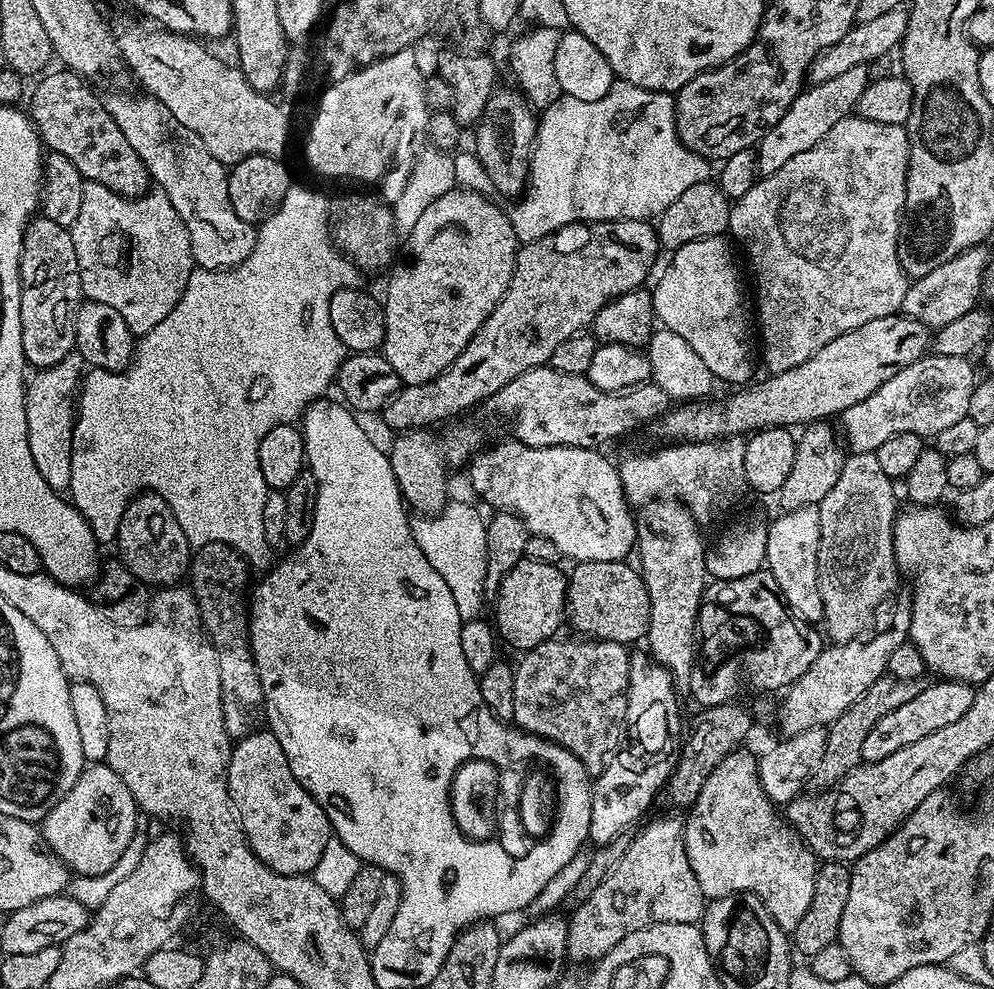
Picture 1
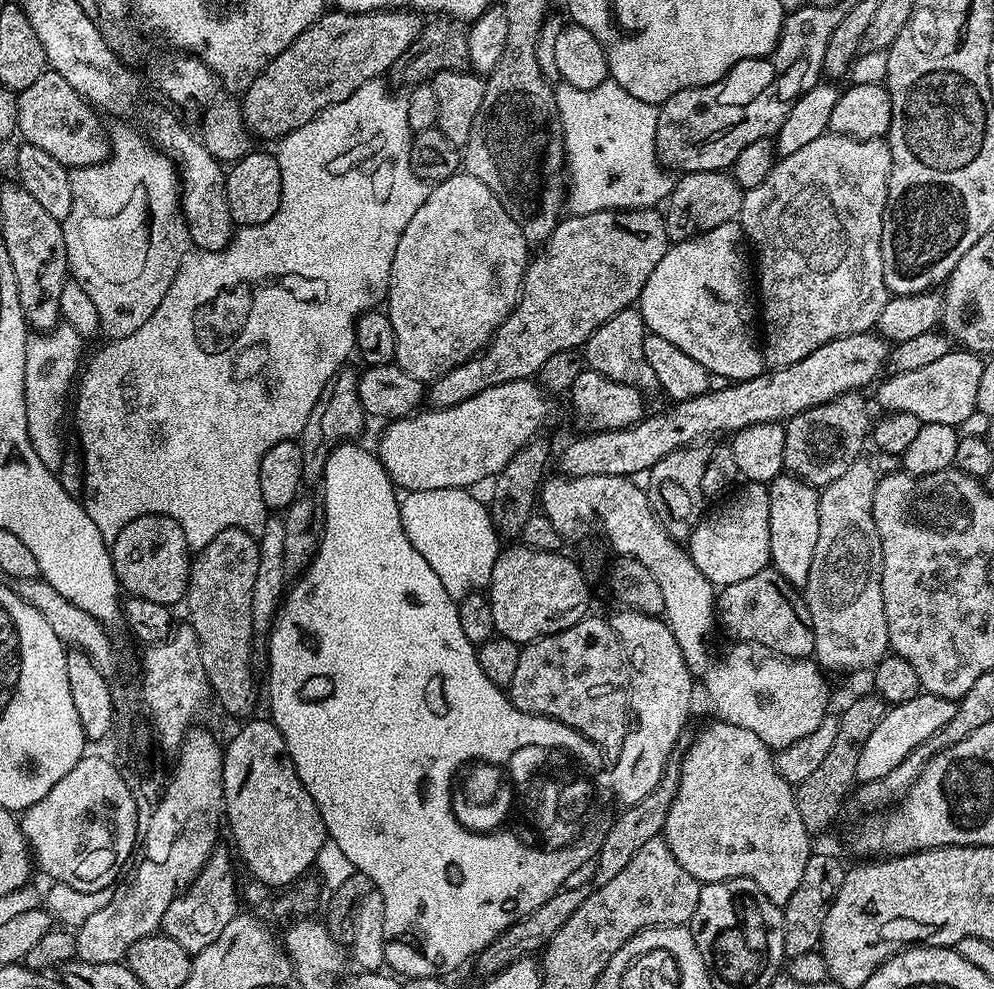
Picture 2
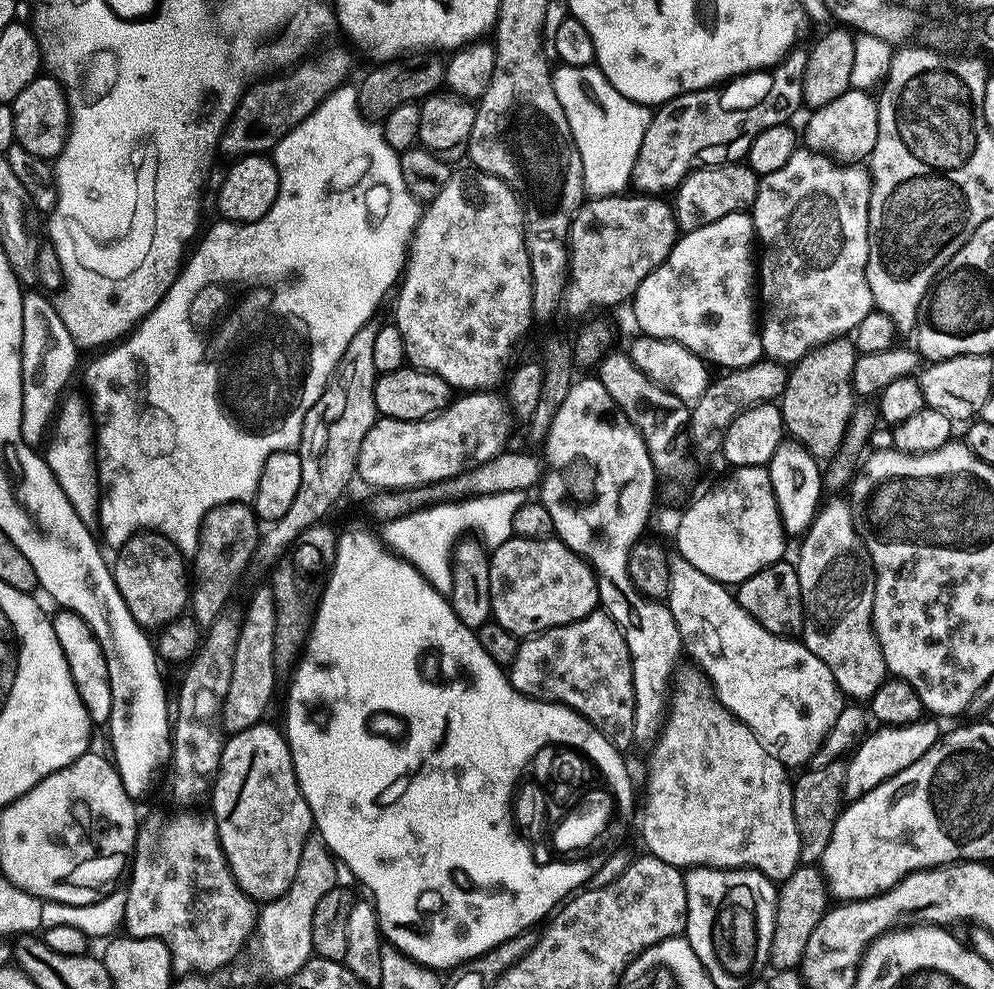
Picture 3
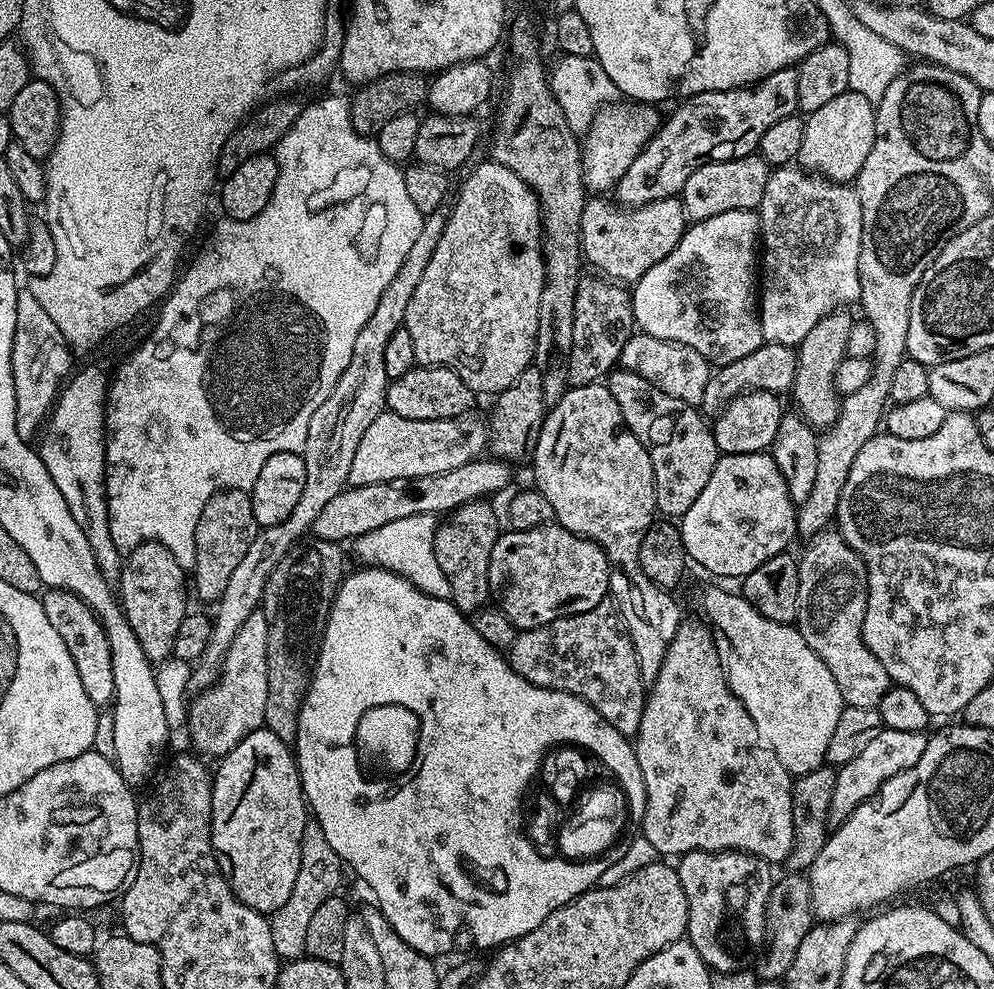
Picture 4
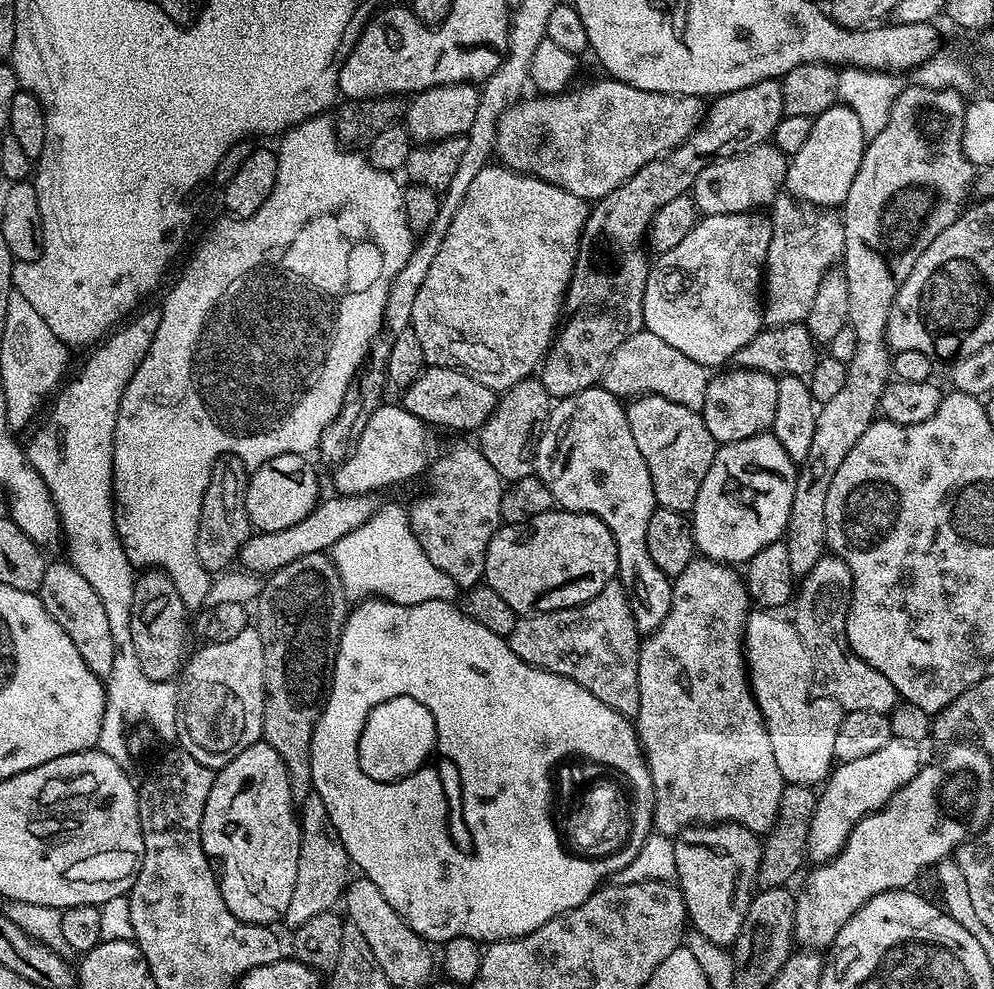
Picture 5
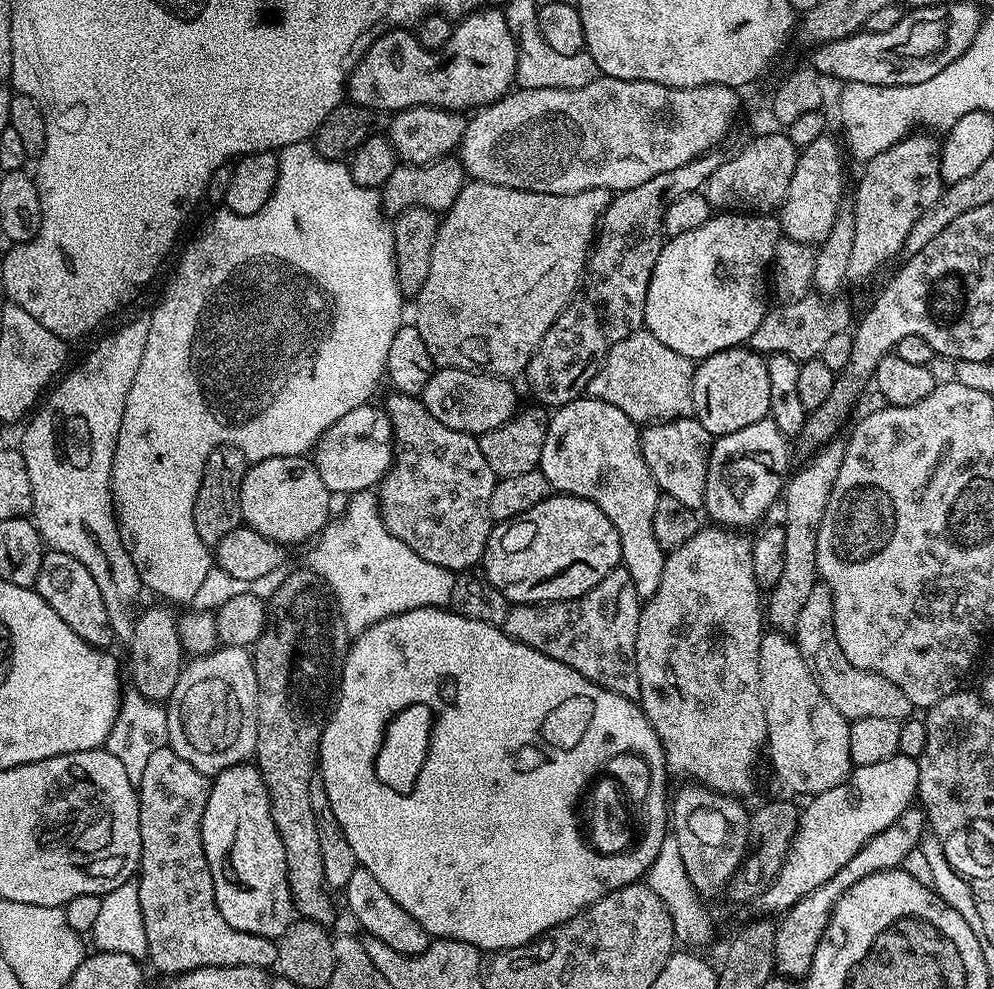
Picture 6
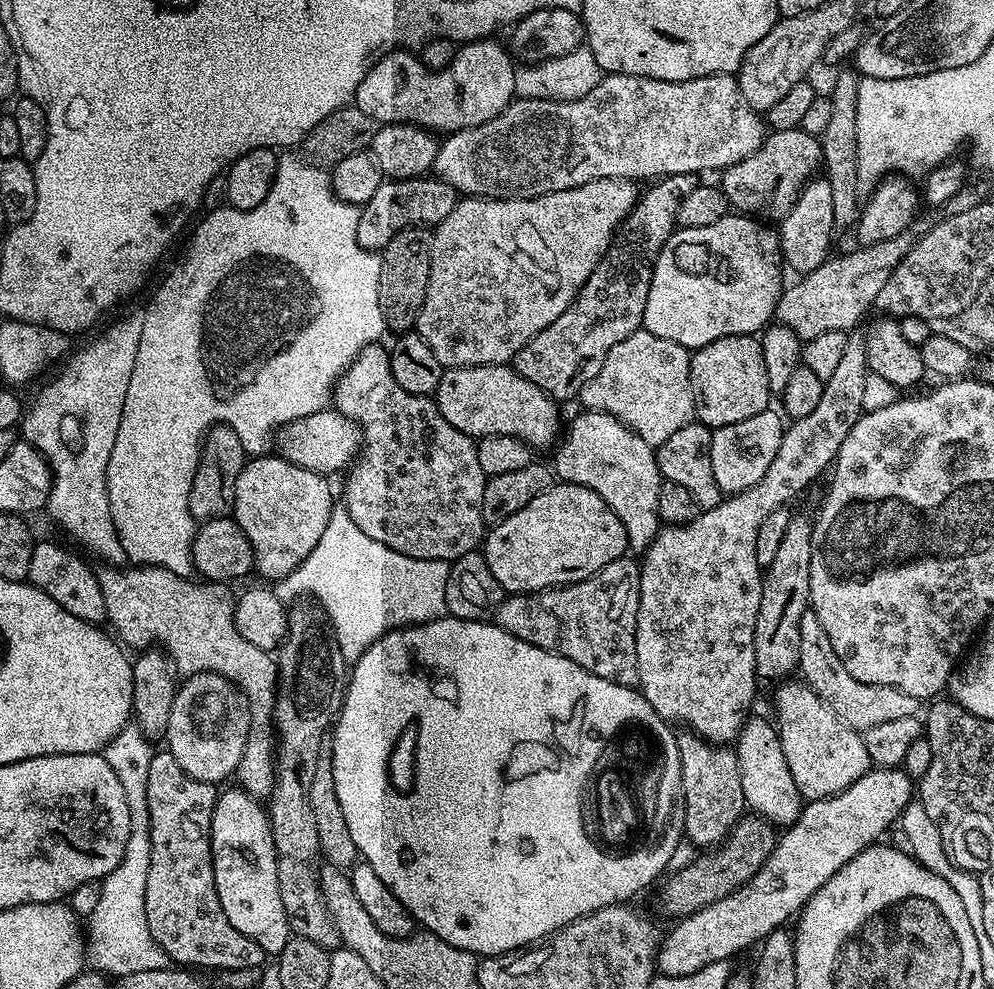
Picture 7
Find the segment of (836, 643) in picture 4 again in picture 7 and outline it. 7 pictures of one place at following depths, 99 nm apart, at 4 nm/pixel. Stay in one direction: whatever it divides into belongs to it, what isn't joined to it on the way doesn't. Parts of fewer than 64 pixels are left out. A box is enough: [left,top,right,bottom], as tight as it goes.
[798,610,918,734]

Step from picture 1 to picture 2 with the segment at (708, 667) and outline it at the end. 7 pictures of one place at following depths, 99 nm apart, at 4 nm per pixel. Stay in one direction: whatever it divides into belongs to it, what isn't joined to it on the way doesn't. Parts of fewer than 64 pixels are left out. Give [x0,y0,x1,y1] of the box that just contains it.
[716,566,815,660]

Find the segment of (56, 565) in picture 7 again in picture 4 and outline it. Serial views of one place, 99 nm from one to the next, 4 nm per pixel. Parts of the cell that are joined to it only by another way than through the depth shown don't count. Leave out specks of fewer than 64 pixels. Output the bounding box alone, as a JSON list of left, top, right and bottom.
[42,588,114,706]

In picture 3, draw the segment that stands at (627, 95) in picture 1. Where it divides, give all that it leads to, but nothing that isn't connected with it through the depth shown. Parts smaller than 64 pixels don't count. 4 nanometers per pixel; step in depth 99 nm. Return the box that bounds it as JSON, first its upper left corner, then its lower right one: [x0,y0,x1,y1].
[552,64,653,197]

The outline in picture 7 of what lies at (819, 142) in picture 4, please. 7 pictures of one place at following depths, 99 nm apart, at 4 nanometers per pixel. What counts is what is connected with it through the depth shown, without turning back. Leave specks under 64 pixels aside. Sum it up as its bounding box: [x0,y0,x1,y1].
[778,178,836,274]

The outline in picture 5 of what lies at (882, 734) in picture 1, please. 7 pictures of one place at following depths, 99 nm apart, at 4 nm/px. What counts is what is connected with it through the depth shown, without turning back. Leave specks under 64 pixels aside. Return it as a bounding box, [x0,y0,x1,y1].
[807,738,922,865]

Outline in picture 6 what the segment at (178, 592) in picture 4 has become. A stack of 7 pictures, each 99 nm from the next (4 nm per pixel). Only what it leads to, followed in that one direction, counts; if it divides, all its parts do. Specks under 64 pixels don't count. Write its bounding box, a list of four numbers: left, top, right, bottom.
[128,608,186,702]

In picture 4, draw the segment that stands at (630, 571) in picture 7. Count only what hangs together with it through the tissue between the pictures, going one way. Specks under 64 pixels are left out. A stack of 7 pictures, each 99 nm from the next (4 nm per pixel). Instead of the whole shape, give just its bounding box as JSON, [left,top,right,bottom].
[506,603,646,737]

